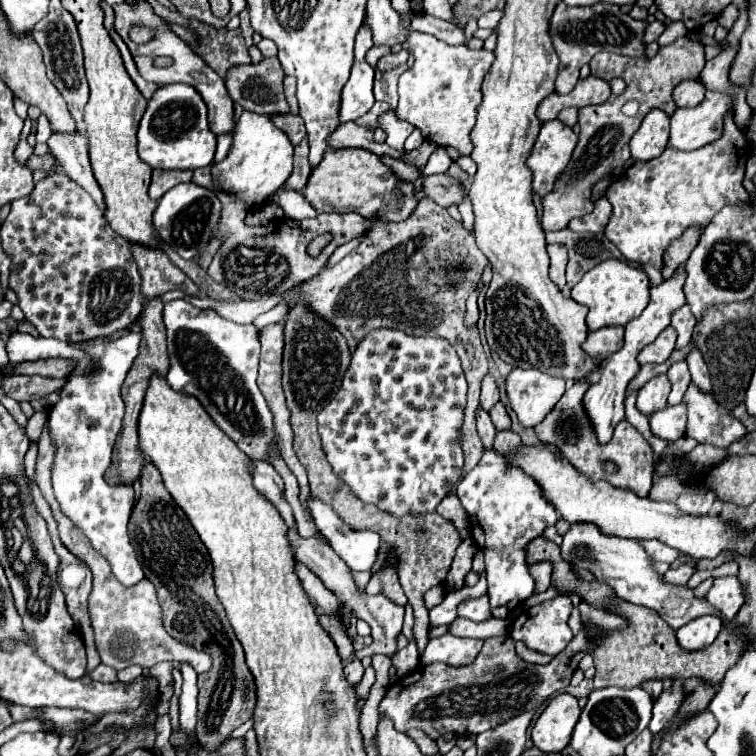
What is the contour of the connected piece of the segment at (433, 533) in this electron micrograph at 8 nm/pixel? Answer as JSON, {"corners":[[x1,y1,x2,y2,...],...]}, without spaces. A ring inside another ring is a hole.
{"corners":[[294,308,290,312,286,328,284,328,284,374,282,374,282,386,286,392,286,404,292,412,292,428,294,428,294,450,298,460,304,464,310,480,310,490,314,496,318,496,322,502,330,504,336,514,350,524,354,530,372,530,380,534,382,540,390,544,390,548,396,550,398,556,398,574,400,574,400,586,404,588,410,606,414,608,414,642,418,646,418,656,422,656,426,644,428,644,428,608,424,604,424,592,432,586,438,586,446,580,446,574,450,570,454,552,460,544,460,536,456,528,444,520,438,514,424,514,424,516,402,516,396,518,384,510,378,510,372,504,364,504,348,484,344,484,330,468,326,454,320,444,320,434,316,428,316,416,318,412,336,396,342,378,350,366,350,350,346,340,334,332,334,328,326,328,322,320,314,320,314,316,306,316,302,308]]}

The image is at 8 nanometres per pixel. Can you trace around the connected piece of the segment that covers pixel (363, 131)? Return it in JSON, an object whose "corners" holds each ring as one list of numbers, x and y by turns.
{"corners":[[346,122,340,124,340,128,336,128,332,132,332,136,328,138,330,148,338,150,338,148,364,148,376,156,390,156,396,160,404,160,404,150,394,150,388,144,378,144,374,142,374,128,368,126,358,126,354,122]]}

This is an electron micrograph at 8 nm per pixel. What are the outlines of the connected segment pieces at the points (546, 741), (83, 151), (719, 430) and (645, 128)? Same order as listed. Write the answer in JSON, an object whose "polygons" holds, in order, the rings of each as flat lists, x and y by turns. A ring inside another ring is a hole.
{"polygons":[[[558,694,550,700,532,728,532,742,542,752,562,752,580,716,578,700,570,694]],[[54,132,48,138,48,148,58,160,62,172,72,178,78,186,82,186,94,202,104,210,104,198,98,182,92,176,90,160,88,160,88,140,78,132]],[[690,384,690,388,686,390,684,400,688,404,686,436,698,440,698,444,728,448,748,434,740,420,736,420,726,408,722,408,710,394,698,392,694,384]],[[652,110,644,120,638,132,630,140,630,152,634,160,654,160,668,146,670,126,668,116,662,110]]]}

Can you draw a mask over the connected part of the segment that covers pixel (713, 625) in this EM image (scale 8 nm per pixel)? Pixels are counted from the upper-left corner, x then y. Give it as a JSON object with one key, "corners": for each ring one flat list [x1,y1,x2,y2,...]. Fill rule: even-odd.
{"corners":[[702,616,694,618,690,624,676,630,676,636,682,648,700,650,710,646,720,634,720,630,722,630,722,620,718,620,716,616]]}

